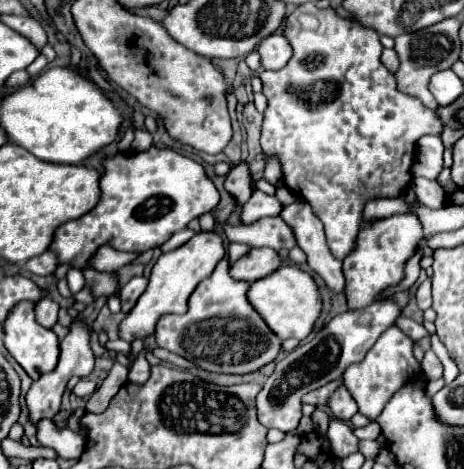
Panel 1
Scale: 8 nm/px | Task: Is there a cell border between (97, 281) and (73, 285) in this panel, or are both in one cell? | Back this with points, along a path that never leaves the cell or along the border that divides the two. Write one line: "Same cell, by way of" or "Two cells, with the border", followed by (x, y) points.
Two cells, with the border (82, 270), (85, 279), (85, 286)

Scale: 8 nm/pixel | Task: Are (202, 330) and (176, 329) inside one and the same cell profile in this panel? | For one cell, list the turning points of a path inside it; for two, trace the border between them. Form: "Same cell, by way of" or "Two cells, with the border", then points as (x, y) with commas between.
Same cell, by way of (189, 334)

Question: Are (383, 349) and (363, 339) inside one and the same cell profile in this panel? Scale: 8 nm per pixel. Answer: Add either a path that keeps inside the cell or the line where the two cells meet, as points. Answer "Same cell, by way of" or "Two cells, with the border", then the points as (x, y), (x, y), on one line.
Two cells, with the border (341, 381), (344, 371), (354, 363), (362, 361), (368, 354), (368, 351), (374, 346), (378, 337), (381, 337), (393, 326)

